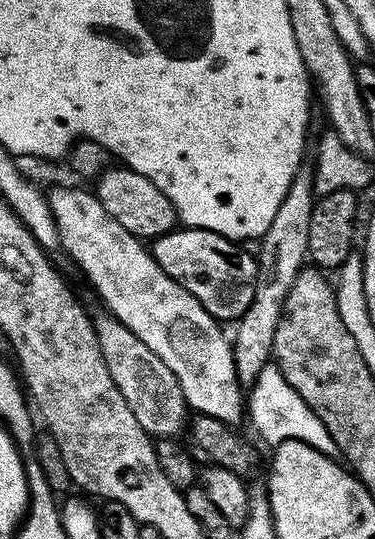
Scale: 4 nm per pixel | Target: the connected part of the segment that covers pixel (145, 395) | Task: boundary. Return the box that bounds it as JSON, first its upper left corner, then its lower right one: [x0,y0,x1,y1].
[93,317,191,440]

